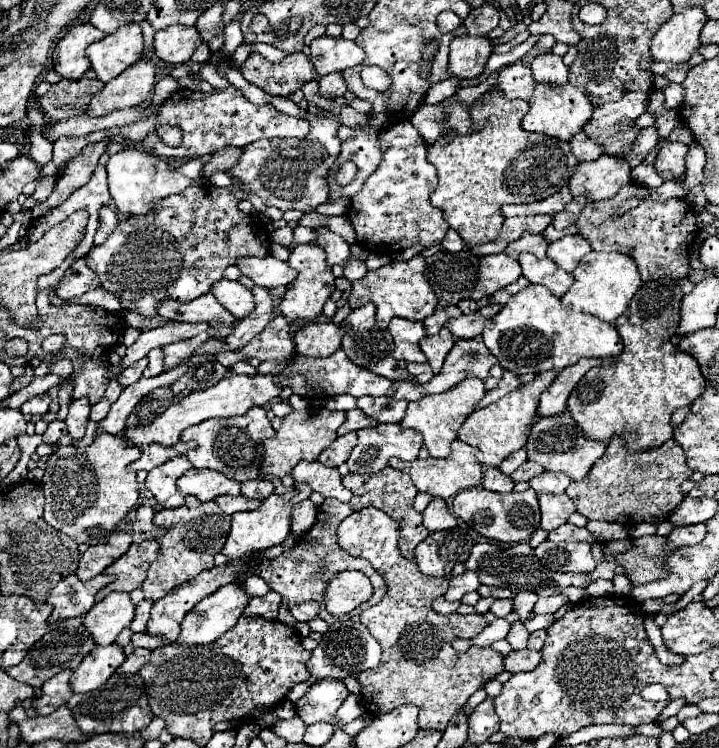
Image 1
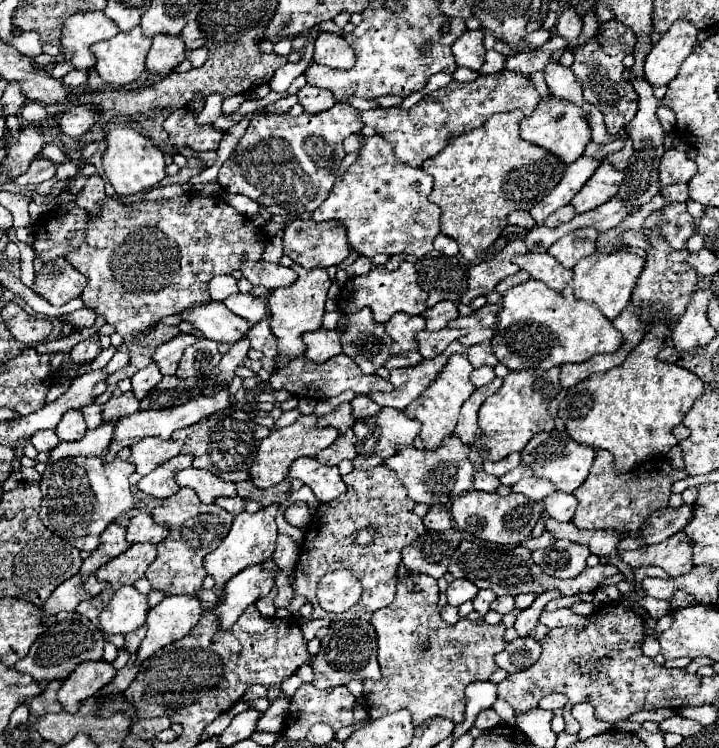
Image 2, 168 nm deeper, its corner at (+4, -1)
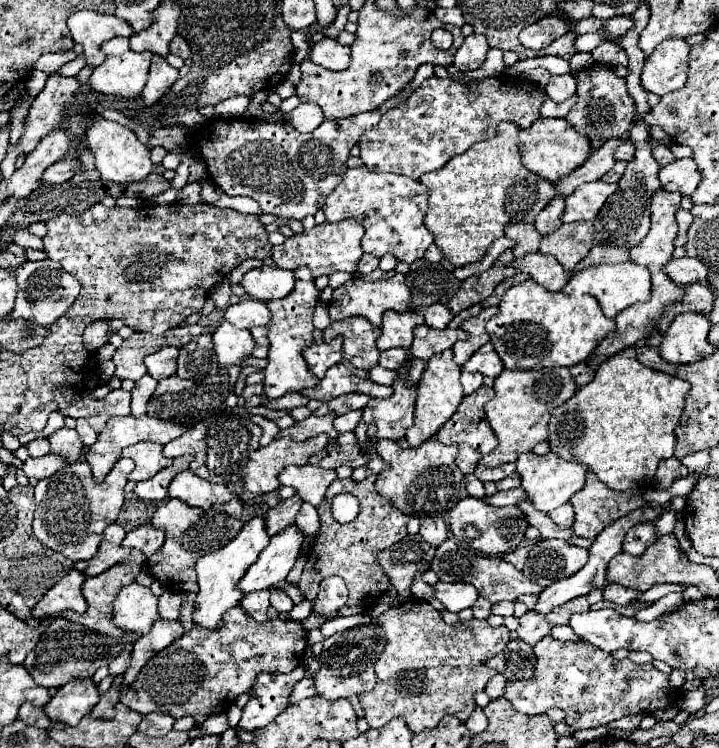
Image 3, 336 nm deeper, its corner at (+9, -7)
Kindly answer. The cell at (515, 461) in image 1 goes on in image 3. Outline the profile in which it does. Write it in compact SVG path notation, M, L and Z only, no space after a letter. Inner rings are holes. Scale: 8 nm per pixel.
M503 464L503 466L497 466L497 468L487 468L487 466L477 466L475 468L475 476L481 480L481 482L497 482L497 480L503 480L505 476L513 474L515 472L515 464Z

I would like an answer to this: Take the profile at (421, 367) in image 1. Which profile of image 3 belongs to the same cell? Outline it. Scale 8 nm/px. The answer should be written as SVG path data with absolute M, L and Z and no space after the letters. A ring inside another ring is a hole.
M389 348L389 350L381 352L379 364L381 364L383 368L397 370L407 358L409 358L409 350L405 350L405 348Z

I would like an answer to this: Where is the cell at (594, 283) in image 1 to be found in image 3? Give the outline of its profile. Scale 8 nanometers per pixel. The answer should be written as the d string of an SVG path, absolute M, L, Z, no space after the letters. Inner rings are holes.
M623 262L623 264L599 264L599 266L589 266L575 274L573 280L567 282L563 288L565 294L569 296L579 296L579 294L591 294L599 300L601 310L607 318L615 318L621 310L637 304L637 302L647 302L651 296L651 276L645 266L633 264L633 262Z

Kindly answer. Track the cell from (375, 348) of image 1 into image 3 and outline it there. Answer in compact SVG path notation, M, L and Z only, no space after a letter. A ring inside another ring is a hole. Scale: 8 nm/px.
M349 318L343 322L333 322L327 330L323 330L325 342L335 336L343 336L343 358L349 360L359 370L369 370L379 360L379 348L375 340L379 336L379 328L369 324L365 318Z

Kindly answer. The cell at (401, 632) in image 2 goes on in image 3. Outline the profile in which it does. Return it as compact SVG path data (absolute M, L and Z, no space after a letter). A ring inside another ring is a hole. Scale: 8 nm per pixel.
M417 598L407 600L397 608L389 608L379 616L377 622L379 626L383 626L387 634L387 646L379 656L379 660L375 662L377 686L371 692L359 694L361 706L365 710L365 720L369 722L371 728L381 728L393 718L403 718L411 732L423 732L435 728L441 722L441 718L447 714L453 714L461 722L465 722L477 706L473 694L481 692L489 682L489 678L497 674L495 670L487 668L485 662L491 656L499 654L511 640L509 630L505 626L493 628L489 626L487 620L473 618L469 622L459 622L455 626L445 624L441 614L429 602Z

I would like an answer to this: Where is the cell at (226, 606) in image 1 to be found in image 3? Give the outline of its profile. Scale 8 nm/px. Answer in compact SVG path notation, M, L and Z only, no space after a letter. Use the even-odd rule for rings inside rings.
M291 524L285 528L285 532L279 532L269 540L269 546L261 552L259 560L251 564L247 574L241 578L241 590L243 594L267 590L269 586L285 580L289 570L293 568L301 544L305 540L305 534L297 528L297 524Z

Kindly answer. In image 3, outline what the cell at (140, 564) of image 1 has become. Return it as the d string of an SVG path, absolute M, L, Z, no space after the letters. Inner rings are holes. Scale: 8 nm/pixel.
M131 550L129 558L123 560L121 564L115 564L113 568L105 570L103 574L99 574L99 576L95 576L95 578L87 578L87 580L83 582L83 596L85 596L89 608L87 608L83 614L63 612L61 616L67 618L67 620L71 620L71 622L77 622L77 624L83 624L83 626L87 626L87 628L93 628L95 632L107 634L107 636L121 636L123 630L115 628L115 624L113 624L113 600L117 598L117 594L121 592L123 586L135 582L135 578L137 578L139 572L141 572L143 560L145 560L145 558L143 558L143 554L141 554L139 550Z

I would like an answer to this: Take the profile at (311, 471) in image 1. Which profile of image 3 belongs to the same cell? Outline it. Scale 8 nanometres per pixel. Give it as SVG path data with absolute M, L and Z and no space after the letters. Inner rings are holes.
M311 464L305 466L287 466L279 474L279 482L285 486L293 486L297 490L297 496L301 496L303 502L309 502L313 506L319 506L323 500L327 486L337 478L335 470L317 468Z

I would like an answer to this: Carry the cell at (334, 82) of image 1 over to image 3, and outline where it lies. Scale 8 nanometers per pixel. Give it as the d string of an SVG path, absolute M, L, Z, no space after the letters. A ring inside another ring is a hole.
M299 104L293 112L285 114L297 132L313 132L323 122L323 112L317 104Z

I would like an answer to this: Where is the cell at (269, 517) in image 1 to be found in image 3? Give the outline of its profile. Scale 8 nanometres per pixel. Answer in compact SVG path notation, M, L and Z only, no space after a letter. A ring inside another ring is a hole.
M255 516L253 520L249 520L243 530L223 548L203 556L197 560L197 584L199 584L199 592L195 598L195 610L193 610L193 622L195 626L201 628L221 628L221 618L223 614L233 608L239 606L243 592L237 588L241 576L249 570L249 566L257 560L259 552L269 544L269 536L265 532L265 520L263 516Z

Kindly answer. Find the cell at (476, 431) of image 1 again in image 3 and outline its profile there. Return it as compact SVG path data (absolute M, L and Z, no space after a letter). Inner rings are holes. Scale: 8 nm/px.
M543 368L543 370L503 370L495 378L495 396L485 406L487 420L499 438L499 446L495 452L487 454L481 464L483 466L501 466L507 462L515 462L519 454L531 452L535 444L547 440L547 422L549 412L555 406L567 402L575 392L577 384L569 372L569 368Z

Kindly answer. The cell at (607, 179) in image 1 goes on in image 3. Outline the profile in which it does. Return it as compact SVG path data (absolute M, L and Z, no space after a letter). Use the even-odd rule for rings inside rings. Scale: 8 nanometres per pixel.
M603 180L583 184L565 198L565 212L561 216L561 222L593 220L605 200L615 192L615 188L617 184L607 184Z

